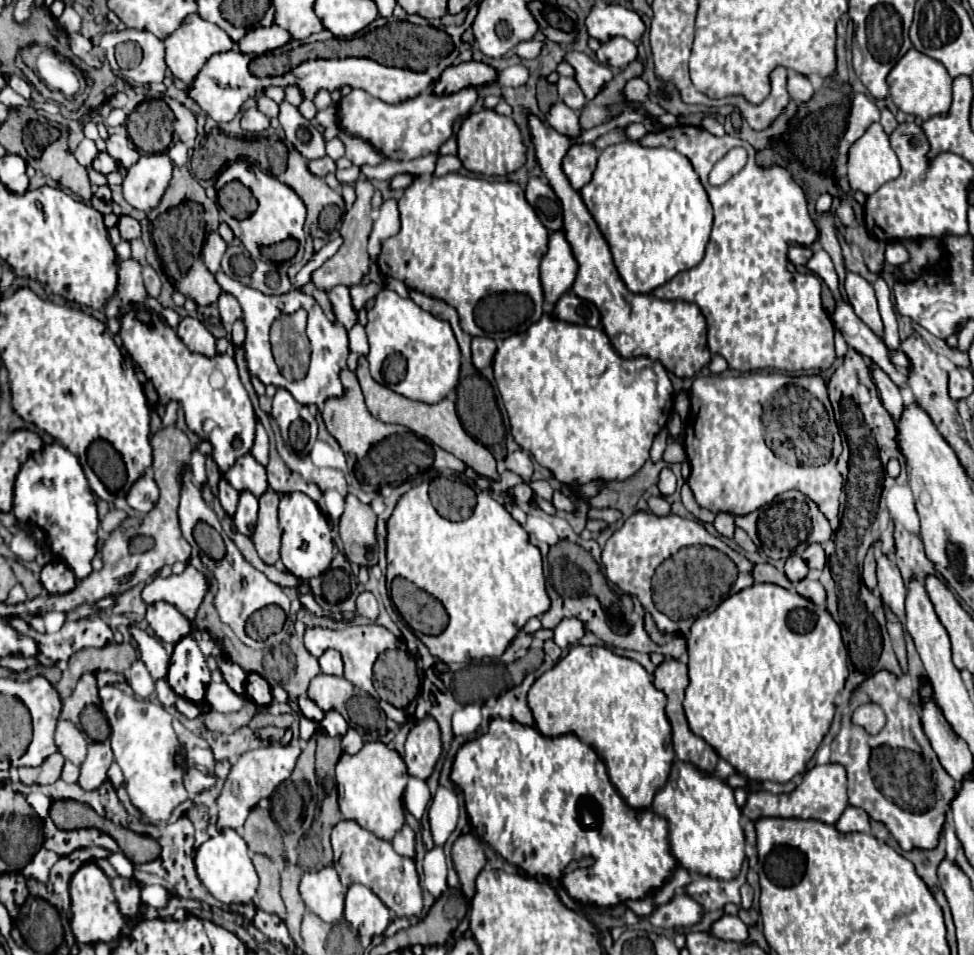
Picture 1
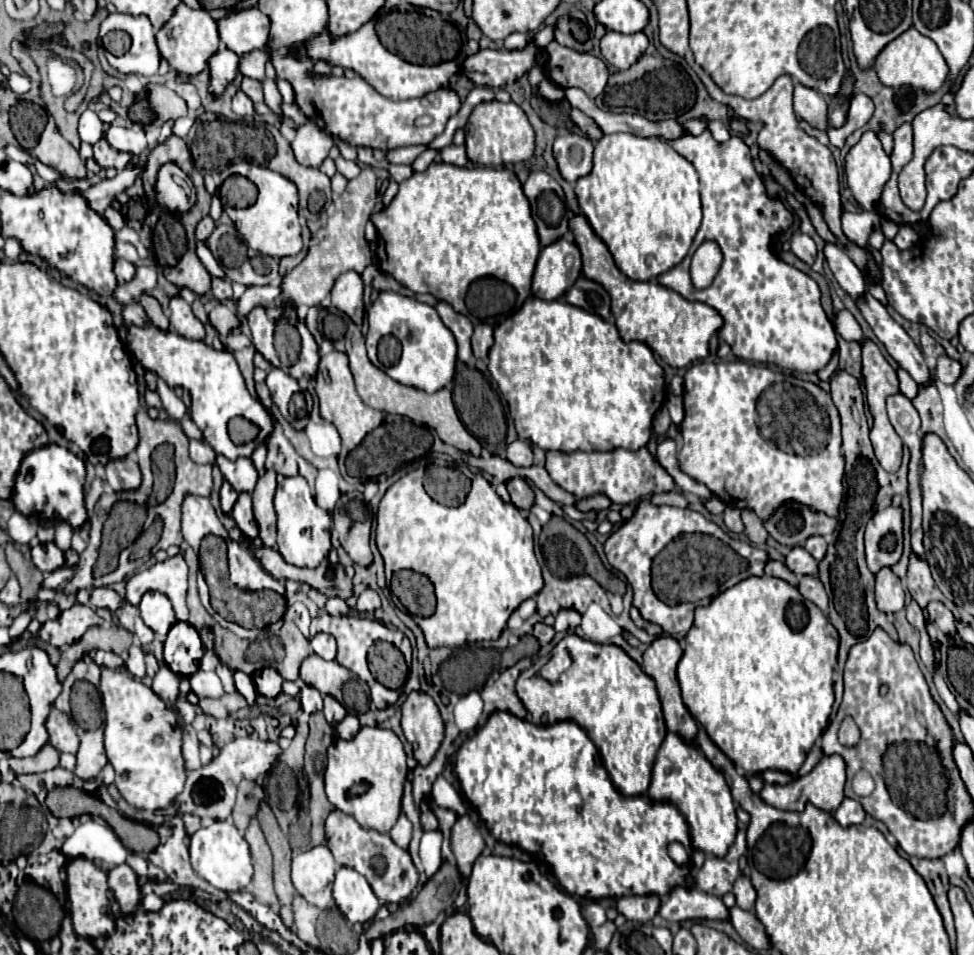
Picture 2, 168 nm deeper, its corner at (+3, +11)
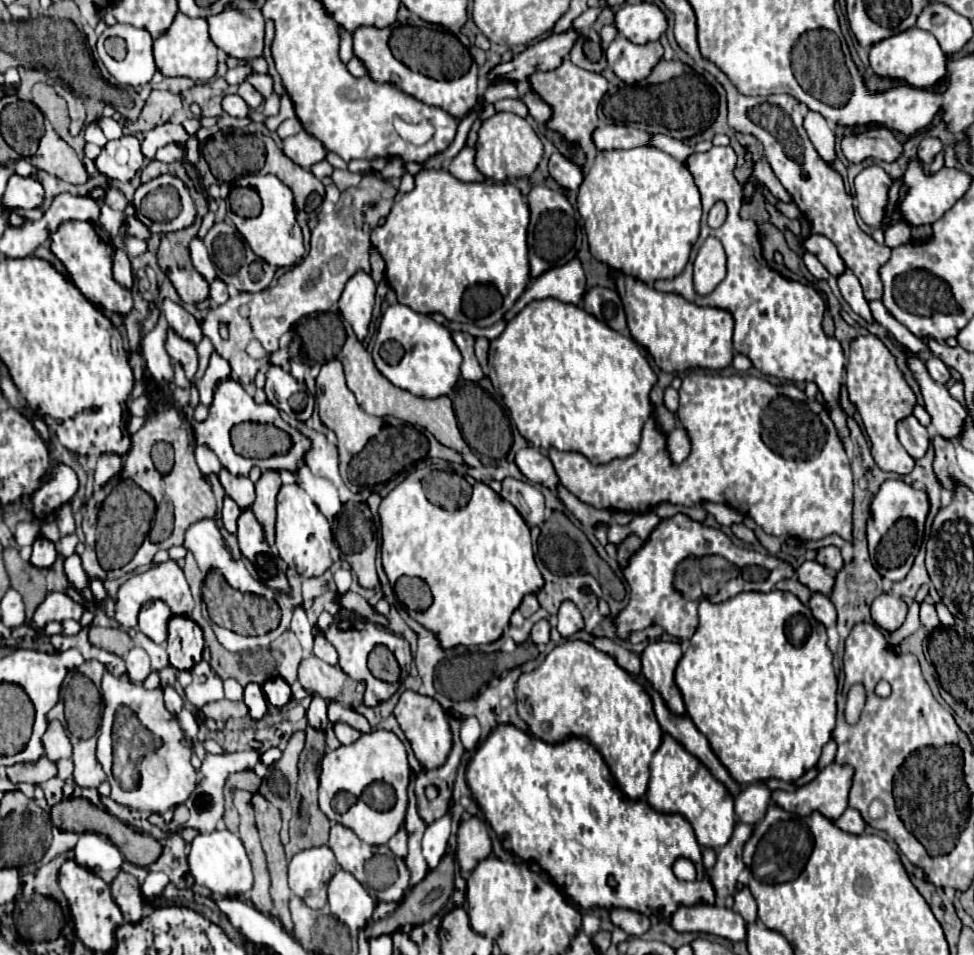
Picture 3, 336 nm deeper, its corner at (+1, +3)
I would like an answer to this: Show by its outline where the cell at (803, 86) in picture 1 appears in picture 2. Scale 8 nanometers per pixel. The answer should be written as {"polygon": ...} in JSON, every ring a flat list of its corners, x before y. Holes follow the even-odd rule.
{"polygon":[[795,82,793,106,797,116,801,116,811,126,827,128,827,102,817,90,811,90,809,86]]}

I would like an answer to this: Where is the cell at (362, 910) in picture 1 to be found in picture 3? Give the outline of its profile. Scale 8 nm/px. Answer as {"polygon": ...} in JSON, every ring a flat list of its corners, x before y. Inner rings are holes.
{"polygon":[[337,870,333,874,327,884,327,898,331,912,349,926,351,936,357,936,359,930,365,928,375,908,375,900,347,870]]}

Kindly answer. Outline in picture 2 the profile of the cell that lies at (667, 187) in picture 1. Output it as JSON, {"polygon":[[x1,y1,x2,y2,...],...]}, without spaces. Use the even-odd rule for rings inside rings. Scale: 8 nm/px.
{"polygon":[[607,134,595,142,593,170,575,184,579,208,607,244,619,270,639,282,677,266,701,226,699,174,667,142,633,134]]}

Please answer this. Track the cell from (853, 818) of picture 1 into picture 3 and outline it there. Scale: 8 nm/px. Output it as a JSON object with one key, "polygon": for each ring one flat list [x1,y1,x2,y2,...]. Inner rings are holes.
{"polygon":[[847,808,841,814,841,818,835,820,835,826,841,828,843,832,849,832,849,834,863,834,863,830,865,830,865,822,863,822,861,814,853,808]]}

